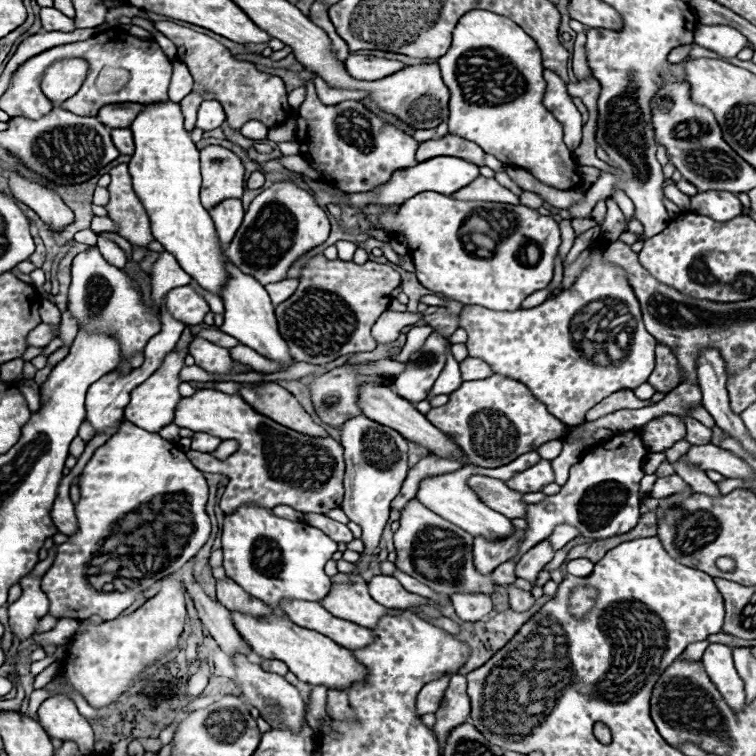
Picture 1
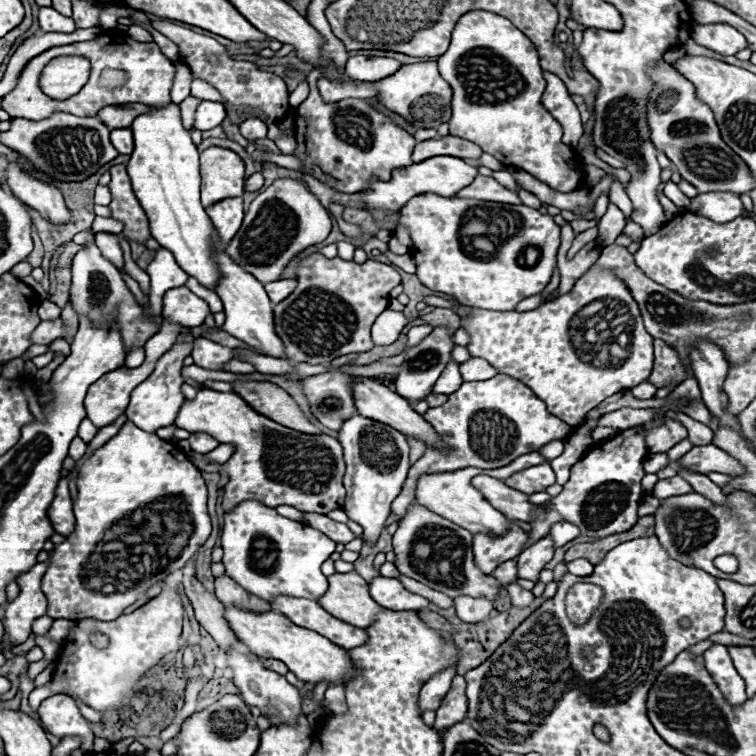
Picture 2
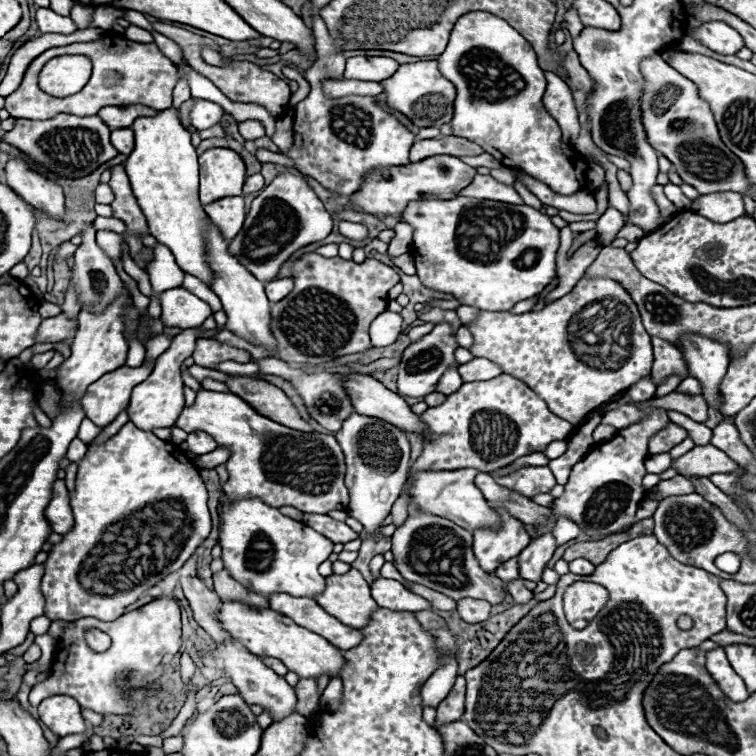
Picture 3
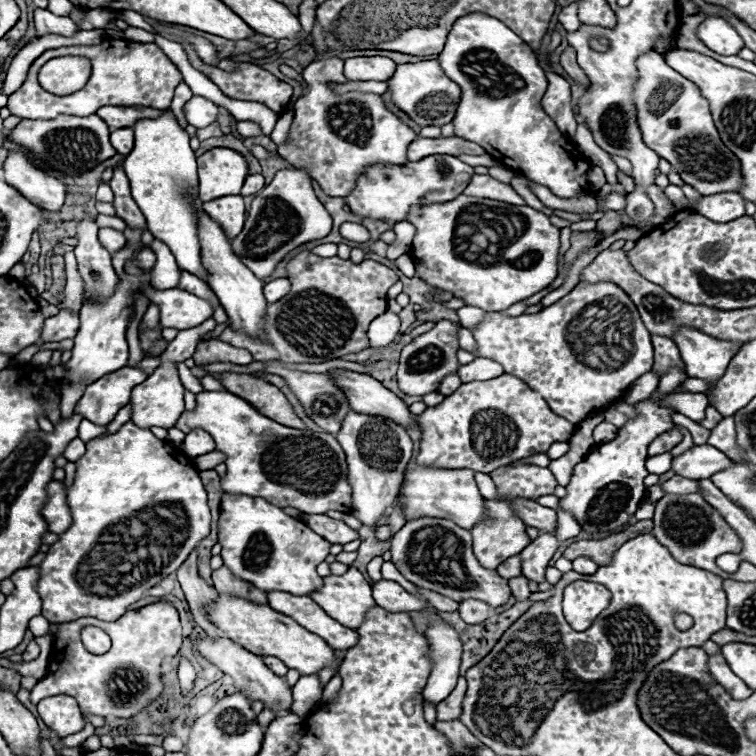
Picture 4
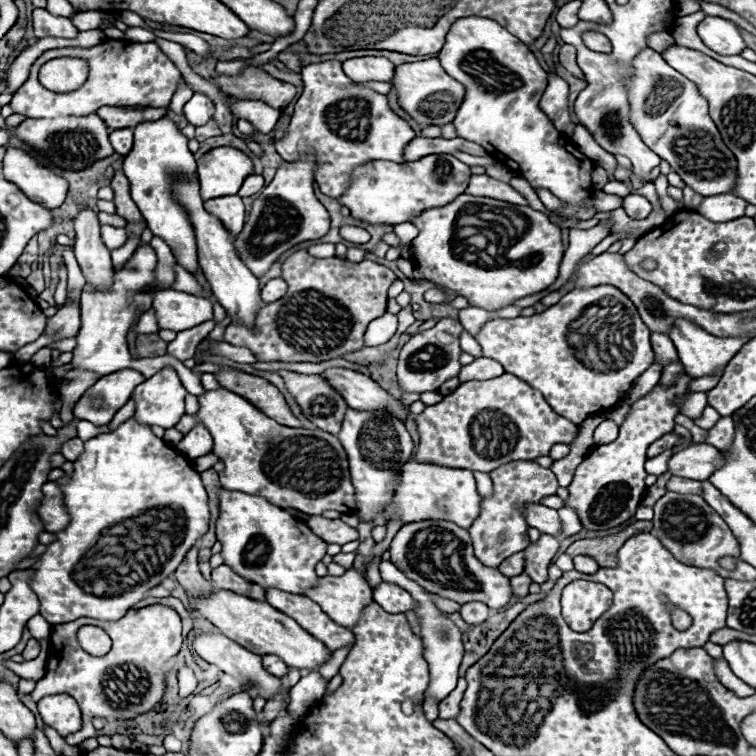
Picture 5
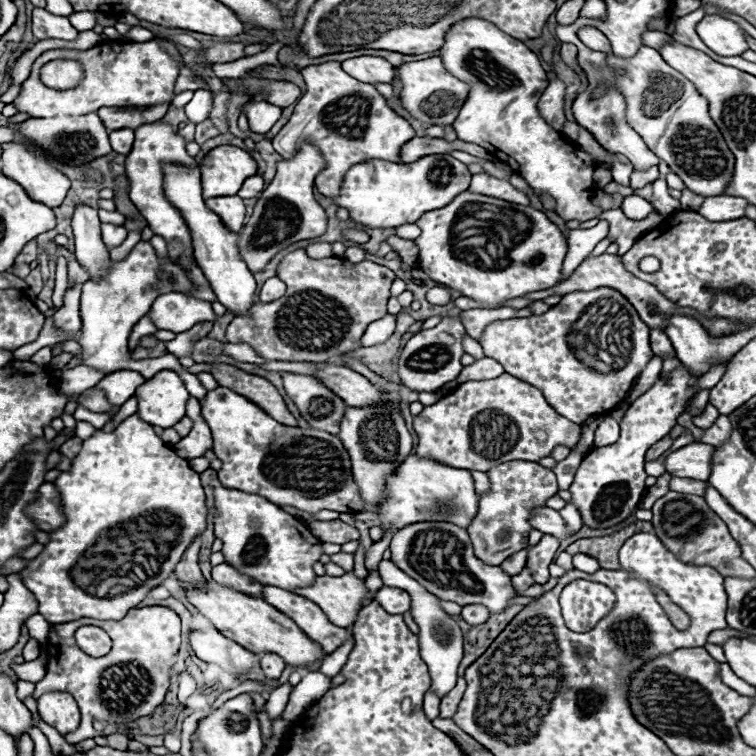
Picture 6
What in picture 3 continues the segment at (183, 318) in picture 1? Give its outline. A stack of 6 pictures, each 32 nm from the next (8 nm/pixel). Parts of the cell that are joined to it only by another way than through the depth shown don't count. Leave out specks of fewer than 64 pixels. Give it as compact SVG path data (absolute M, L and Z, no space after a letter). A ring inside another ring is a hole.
M172 288L160 294L162 302L162 322L166 326L178 326L178 328L196 328L202 326L202 322L212 316L210 306L188 292L186 288Z

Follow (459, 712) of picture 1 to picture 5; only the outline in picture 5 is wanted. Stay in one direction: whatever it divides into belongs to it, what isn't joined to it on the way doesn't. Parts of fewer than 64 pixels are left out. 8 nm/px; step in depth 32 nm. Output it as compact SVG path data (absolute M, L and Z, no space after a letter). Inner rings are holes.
M458 678L458 686L438 704L438 718L456 718L458 712L460 712L460 700L464 696L464 690L466 690L466 680L464 678Z

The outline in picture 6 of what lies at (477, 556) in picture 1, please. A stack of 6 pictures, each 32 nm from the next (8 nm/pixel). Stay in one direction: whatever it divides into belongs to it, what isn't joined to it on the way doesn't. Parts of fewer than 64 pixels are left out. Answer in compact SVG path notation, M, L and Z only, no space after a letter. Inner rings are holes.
M524 460L504 462L488 470L488 478L490 492L480 496L478 514L466 530L472 538L476 558L488 562L490 566L500 566L508 556L528 546L528 532L532 530L532 526L528 524L530 510L534 506L544 506L544 502L558 492L558 482L552 470Z

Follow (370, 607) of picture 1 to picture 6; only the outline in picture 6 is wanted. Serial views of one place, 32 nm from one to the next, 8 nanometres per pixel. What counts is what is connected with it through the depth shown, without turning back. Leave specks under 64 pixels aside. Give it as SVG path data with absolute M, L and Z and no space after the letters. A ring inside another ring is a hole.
M346 572L338 578L318 576L312 586L300 588L294 594L316 602L322 612L342 628L348 628L356 622L362 602L370 602L370 598L366 598L368 590L364 580L360 580L354 572Z

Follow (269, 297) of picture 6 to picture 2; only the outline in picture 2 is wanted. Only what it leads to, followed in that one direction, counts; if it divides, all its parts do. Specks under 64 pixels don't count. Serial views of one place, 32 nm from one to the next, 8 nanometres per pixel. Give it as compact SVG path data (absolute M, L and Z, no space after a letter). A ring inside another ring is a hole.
M284 278L284 280L270 282L270 284L266 284L264 288L266 288L266 292L268 292L272 304L276 304L276 302L282 302L284 298L288 298L288 294L292 294L292 290L296 288L296 280Z

